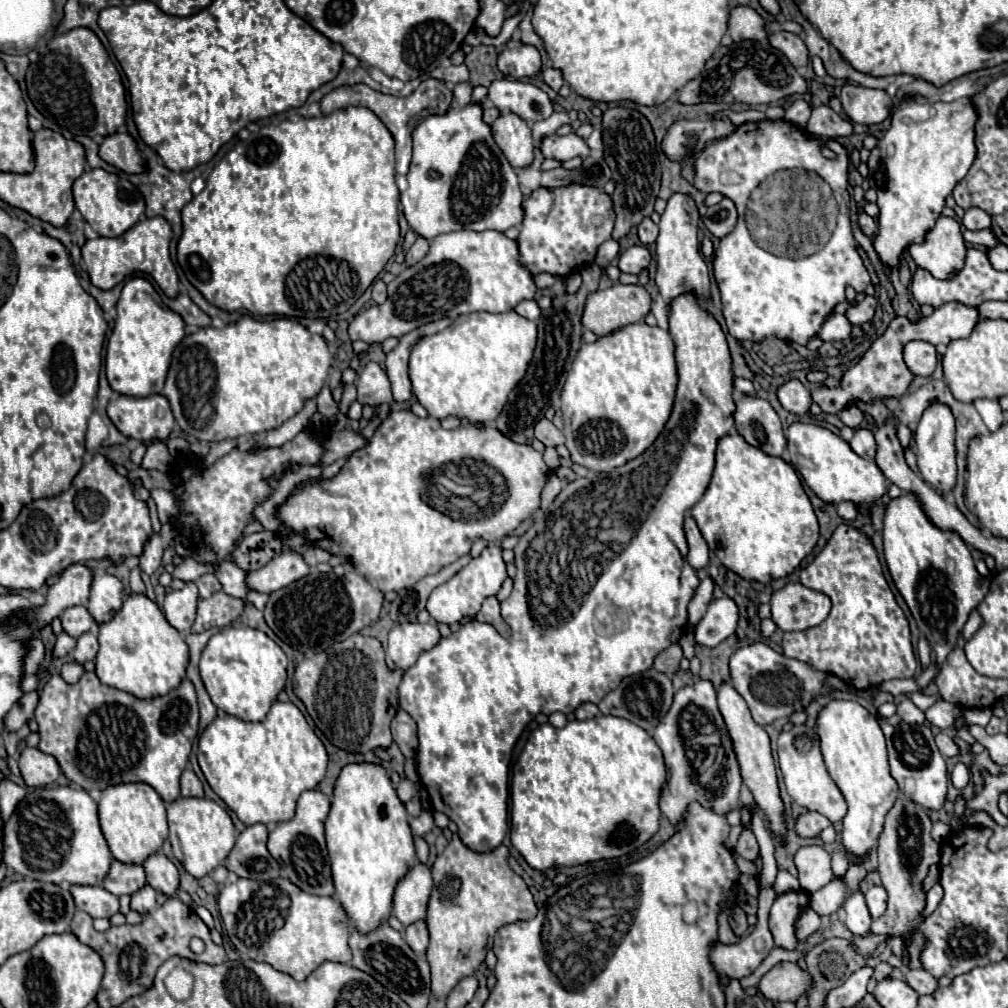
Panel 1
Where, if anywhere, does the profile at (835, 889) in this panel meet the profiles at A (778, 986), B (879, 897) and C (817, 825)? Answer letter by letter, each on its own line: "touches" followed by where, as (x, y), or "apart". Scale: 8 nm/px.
A: apart
B: apart
C: apart

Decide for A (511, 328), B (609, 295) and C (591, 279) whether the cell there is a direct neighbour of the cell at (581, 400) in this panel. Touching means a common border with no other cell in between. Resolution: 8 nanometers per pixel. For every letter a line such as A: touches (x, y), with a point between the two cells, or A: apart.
A: apart
B: touches (620, 327)
C: touches (570, 366)

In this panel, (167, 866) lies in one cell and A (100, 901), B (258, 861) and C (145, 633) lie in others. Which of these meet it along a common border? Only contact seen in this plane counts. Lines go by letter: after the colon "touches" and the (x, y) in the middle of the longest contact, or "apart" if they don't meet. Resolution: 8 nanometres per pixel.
A: apart
B: apart
C: apart

